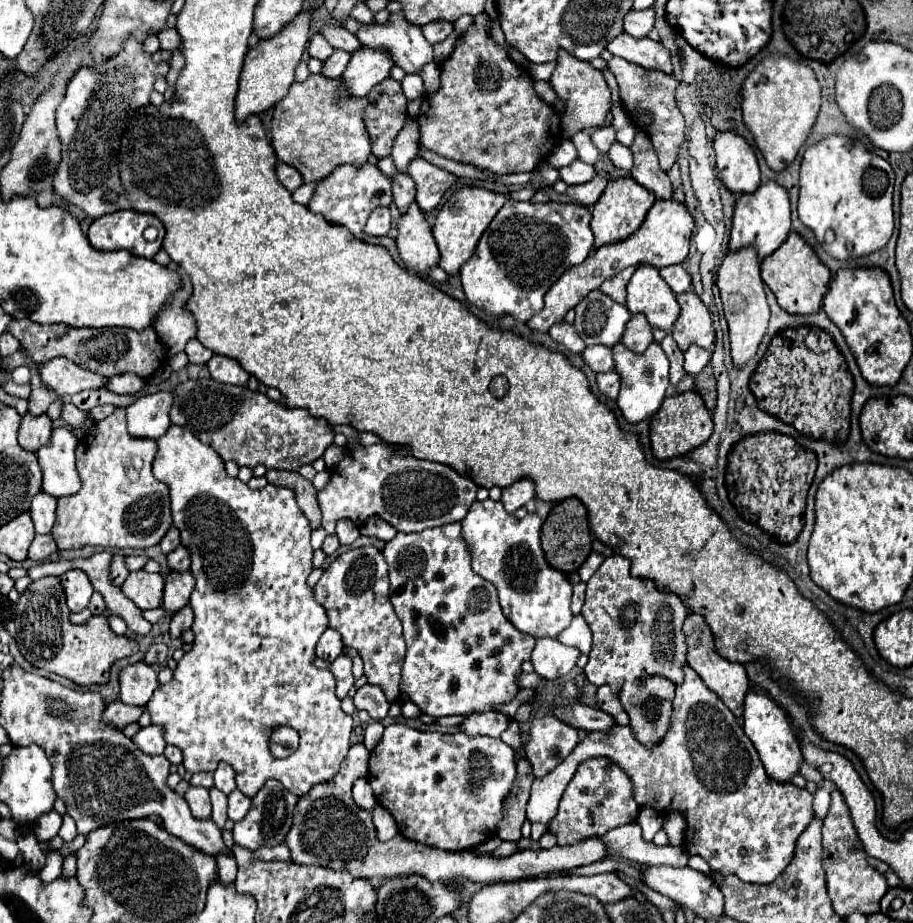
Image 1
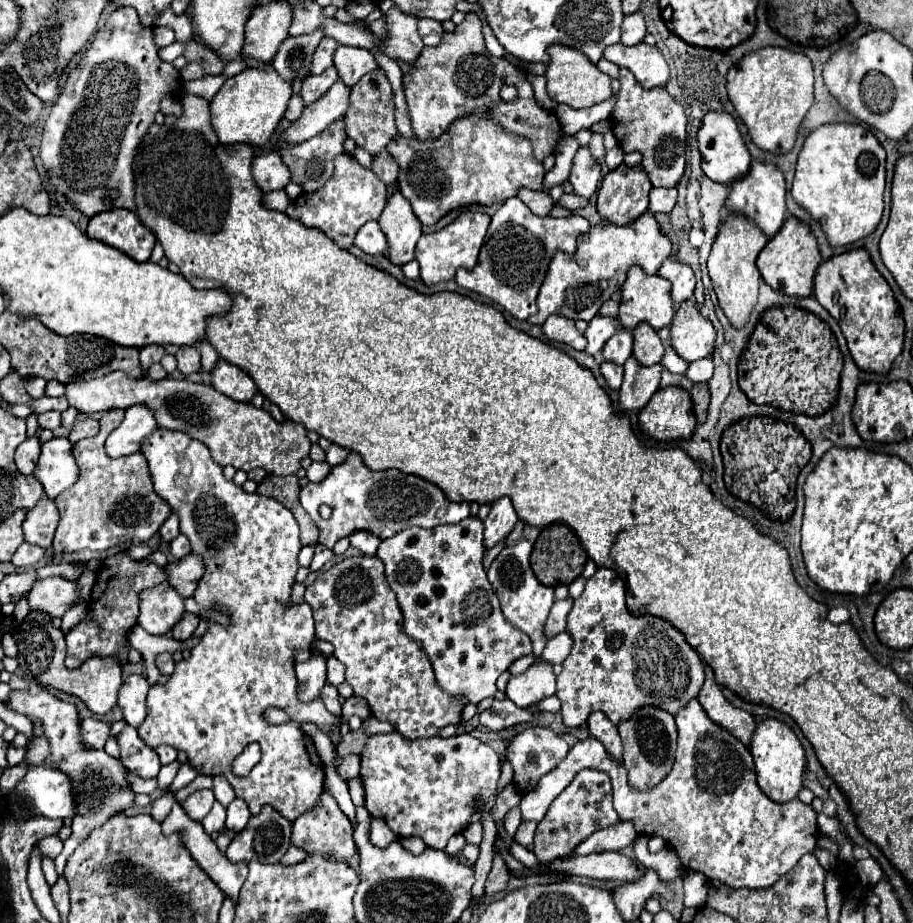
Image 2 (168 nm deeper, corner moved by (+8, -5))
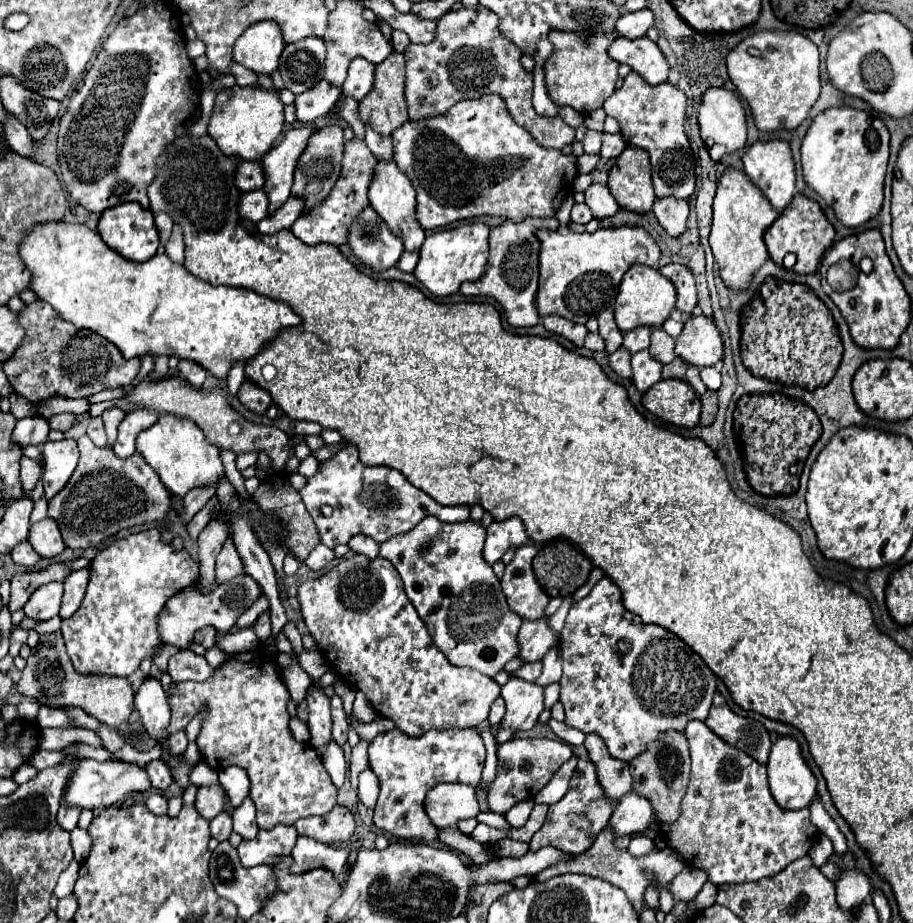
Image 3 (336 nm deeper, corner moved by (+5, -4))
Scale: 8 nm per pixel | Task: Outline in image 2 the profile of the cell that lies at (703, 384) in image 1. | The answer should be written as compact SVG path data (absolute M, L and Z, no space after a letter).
M706 383L694 385L692 391L690 391L690 395L692 395L692 401L694 401L696 419L698 419L698 423L704 423L704 421L706 421L708 403L710 403L710 391L708 391L708 385L706 385Z

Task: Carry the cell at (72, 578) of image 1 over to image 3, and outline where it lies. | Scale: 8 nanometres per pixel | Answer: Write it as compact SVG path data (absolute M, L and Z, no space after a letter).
M51 582L41 588L37 588L35 594L31 594L29 602L25 604L25 614L27 618L35 620L51 620L59 614L61 606L61 596L63 596L63 584L61 582Z

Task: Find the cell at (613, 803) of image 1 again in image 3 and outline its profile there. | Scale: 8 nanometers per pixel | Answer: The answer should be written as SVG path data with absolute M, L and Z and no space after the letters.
M579 760L567 794L557 804L549 806L545 824L529 842L531 850L539 850L543 846L555 846L569 854L581 854L581 852L589 850L589 846L595 842L597 834L607 826L609 814L613 814L613 806L617 806L617 802L609 802L601 794L601 786L597 786L597 768L593 766L593 762Z

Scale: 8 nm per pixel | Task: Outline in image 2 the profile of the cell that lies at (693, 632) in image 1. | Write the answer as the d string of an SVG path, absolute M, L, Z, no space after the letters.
M706 667L706 683L698 695L698 701L706 715L720 727L724 727L728 733L732 733L738 741L742 741L746 747L750 747L752 733L756 731L756 721L750 713L732 707L722 691L720 685L714 679L714 671Z

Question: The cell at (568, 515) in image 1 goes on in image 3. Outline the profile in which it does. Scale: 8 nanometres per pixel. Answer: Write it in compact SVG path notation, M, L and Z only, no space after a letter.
M557 538L541 546L533 558L533 570L549 596L569 596L585 584L593 564L569 540Z

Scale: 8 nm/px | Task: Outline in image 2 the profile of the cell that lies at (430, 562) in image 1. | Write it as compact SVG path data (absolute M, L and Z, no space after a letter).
M468 517L454 525L438 525L434 529L408 527L382 541L376 553L386 565L386 579L390 587L398 595L398 603L404 613L404 631L424 643L438 685L442 685L444 691L450 691L452 695L466 695L470 703L480 703L486 697L494 697L496 679L500 673L504 673L518 657L532 653L530 637L504 619L498 597L488 583L486 571L482 567L482 531L484 523L478 517Z

